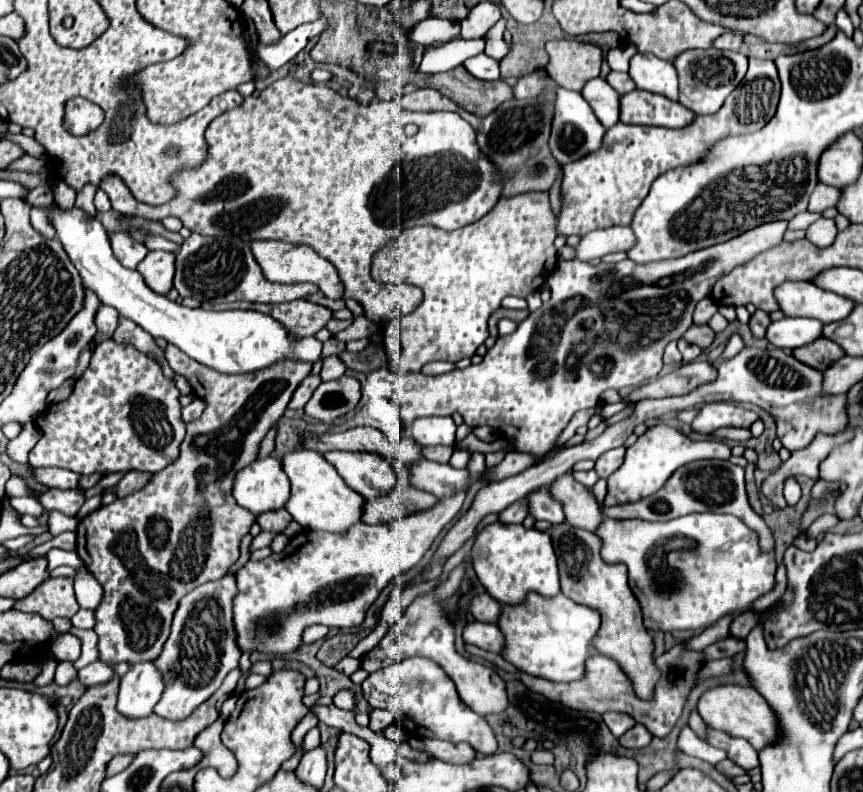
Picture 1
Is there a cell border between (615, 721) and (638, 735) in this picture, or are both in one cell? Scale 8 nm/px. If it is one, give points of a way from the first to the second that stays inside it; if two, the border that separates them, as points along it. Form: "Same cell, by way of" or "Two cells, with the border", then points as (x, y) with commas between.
Two cells, with the border (618, 737), (626, 733), (628, 729), (631, 729), (635, 725), (635, 722)

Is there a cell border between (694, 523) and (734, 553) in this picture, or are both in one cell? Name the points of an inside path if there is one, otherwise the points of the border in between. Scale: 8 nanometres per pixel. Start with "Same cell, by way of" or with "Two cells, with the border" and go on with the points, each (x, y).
Same cell, by way of (709, 547)

